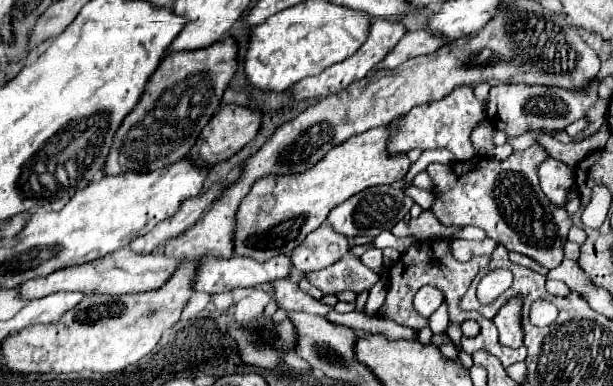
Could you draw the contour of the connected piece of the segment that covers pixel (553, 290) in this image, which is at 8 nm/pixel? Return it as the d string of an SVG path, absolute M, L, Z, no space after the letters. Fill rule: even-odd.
M546 280L546 290L552 294L552 296L568 296L570 290L564 282L560 280Z

